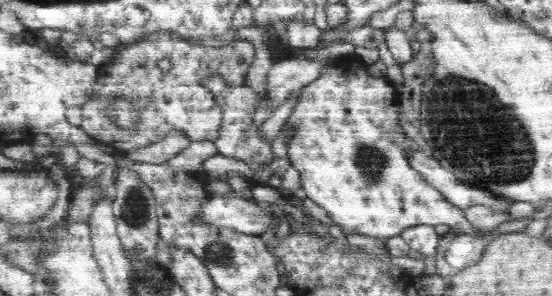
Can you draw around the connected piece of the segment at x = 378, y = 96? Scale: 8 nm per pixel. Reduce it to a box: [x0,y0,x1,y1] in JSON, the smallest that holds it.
[285,64,476,239]

